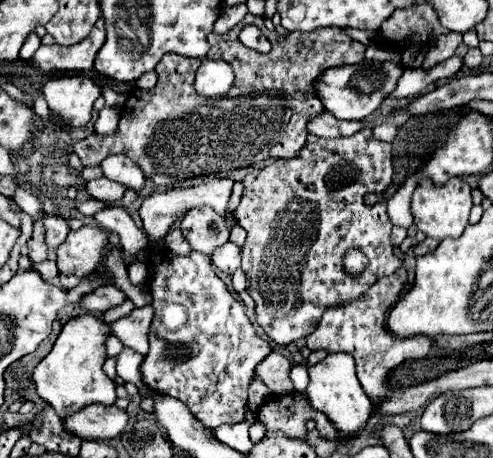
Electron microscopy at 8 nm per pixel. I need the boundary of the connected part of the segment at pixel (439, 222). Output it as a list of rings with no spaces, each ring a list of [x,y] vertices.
[[[452,177],[452,181],[446,181],[444,185],[432,185],[432,181],[420,181],[416,187],[416,193],[412,195],[412,215],[414,215],[414,225],[418,231],[422,231],[426,237],[432,239],[458,239],[468,225],[468,215],[472,209],[472,197],[470,197],[470,185],[460,179]]]

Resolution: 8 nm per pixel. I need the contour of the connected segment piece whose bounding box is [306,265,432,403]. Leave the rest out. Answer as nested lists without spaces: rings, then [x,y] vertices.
[[[402,265],[396,273],[390,277],[382,277],[376,281],[360,301],[352,301],[352,305],[332,307],[324,317],[320,319],[320,325],[312,335],[308,335],[308,349],[326,349],[326,351],[346,351],[352,353],[356,359],[358,379],[368,393],[368,397],[378,403],[386,397],[386,375],[390,369],[400,365],[404,359],[422,359],[428,355],[432,341],[428,337],[410,337],[400,339],[388,333],[386,329],[386,313],[392,309],[392,305],[398,301],[402,289],[406,283],[406,267]]]

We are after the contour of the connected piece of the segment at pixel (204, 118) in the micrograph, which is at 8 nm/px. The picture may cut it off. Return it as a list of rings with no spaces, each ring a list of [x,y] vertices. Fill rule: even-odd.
[[[246,15],[242,23],[238,23],[234,29],[230,29],[224,35],[210,33],[208,35],[210,51],[208,59],[222,59],[232,65],[234,69],[234,85],[230,91],[230,107],[220,107],[216,101],[210,101],[206,97],[196,95],[192,83],[194,83],[194,71],[200,65],[200,59],[194,57],[180,57],[180,61],[164,63],[166,73],[160,73],[156,87],[152,91],[134,89],[122,108],[118,129],[112,135],[98,135],[90,133],[82,141],[74,145],[74,153],[82,159],[84,167],[96,167],[100,165],[108,155],[122,153],[128,155],[144,173],[148,179],[152,179],[156,185],[172,187],[184,179],[198,177],[198,175],[210,175],[210,173],[226,173],[238,167],[256,165],[268,157],[276,159],[288,159],[294,157],[306,143],[306,123],[316,113],[320,113],[324,107],[320,105],[320,99],[316,93],[312,93],[312,81],[328,67],[338,65],[356,65],[364,59],[366,47],[348,35],[344,35],[338,27],[324,27],[316,29],[312,33],[290,33],[290,35],[278,35],[276,31],[268,31],[264,27],[264,19],[256,15]],[[254,23],[264,31],[264,35],[272,43],[270,53],[256,53],[248,47],[244,47],[238,39],[238,33],[244,25]]]

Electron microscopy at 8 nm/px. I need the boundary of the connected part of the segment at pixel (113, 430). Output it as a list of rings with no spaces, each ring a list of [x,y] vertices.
[[[90,405],[64,421],[66,431],[76,433],[82,439],[112,439],[120,435],[128,425],[128,413],[116,405]]]

